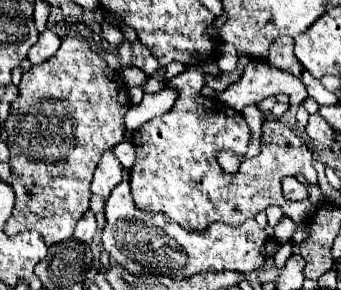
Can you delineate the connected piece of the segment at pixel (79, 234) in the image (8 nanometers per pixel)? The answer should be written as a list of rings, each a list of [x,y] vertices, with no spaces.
[[[87,210],[85,214],[83,214],[83,218],[77,222],[77,228],[75,228],[75,232],[73,232],[73,236],[77,238],[77,240],[81,240],[81,242],[91,242],[93,240],[93,236],[95,236],[95,230],[97,230],[97,224],[95,224],[95,214],[91,212],[91,210]]]

